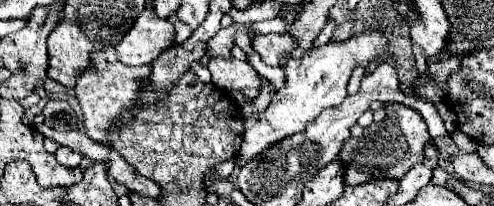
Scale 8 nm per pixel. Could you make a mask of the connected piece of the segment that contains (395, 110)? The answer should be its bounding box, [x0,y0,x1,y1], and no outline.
[337,104,431,186]

